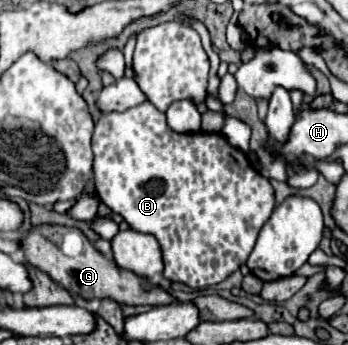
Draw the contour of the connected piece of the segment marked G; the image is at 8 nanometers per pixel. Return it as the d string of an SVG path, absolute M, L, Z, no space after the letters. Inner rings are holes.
M42 225L42 227L34 227L30 231L30 235L22 241L22 251L26 253L26 259L30 265L38 267L40 271L48 273L56 283L64 285L72 295L82 297L82 299L112 299L120 305L150 305L150 307L158 307L158 305L170 305L170 303L178 303L176 297L172 297L168 291L164 291L158 285L152 285L148 279L134 275L132 271L124 271L116 265L114 259L104 257L100 251L94 249L94 245L84 239L84 249L80 255L76 257L68 257L62 253L60 245L62 245L62 237L68 229L64 227L52 227L52 225Z

